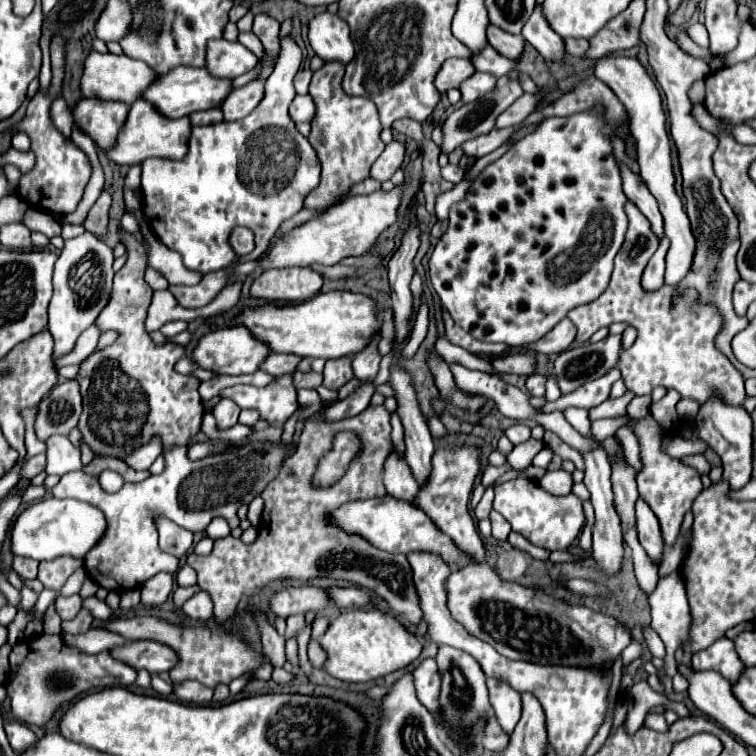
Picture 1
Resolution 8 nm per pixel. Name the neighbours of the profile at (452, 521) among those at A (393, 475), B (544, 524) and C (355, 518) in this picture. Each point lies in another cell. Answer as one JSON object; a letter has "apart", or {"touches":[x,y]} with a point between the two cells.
{"A":{"touches":[415,495]},"B":"apart","C":{"touches":[444,532]}}

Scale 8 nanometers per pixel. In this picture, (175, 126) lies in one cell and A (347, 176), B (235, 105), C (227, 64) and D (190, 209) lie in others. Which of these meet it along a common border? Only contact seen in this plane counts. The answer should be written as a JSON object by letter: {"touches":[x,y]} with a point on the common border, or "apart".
{"A":"apart","B":"apart","C":"apart","D":{"touches":[173,159]}}

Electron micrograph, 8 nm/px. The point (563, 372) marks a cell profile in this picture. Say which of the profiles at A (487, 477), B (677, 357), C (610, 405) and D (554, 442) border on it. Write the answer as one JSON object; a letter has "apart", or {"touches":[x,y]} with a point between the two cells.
{"A":"apart","B":{"touches":[618,357]},"C":"apart","D":"apart"}

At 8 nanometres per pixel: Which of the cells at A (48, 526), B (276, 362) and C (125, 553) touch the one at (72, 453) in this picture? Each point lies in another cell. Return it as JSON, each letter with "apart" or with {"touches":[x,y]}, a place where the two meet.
{"A":"apart","B":"apart","C":{"touches":[70,471]}}

